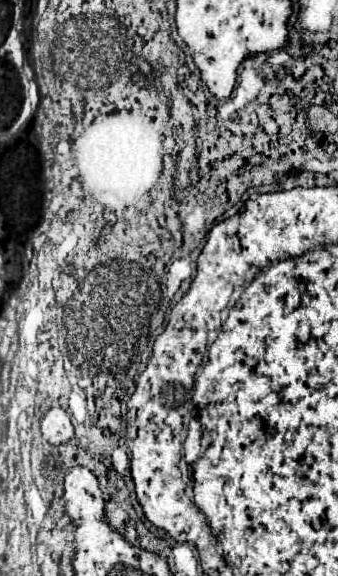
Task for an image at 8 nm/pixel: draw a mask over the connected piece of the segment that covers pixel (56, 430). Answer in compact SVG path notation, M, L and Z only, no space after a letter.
M52 407L46 415L52 415L52 417L42 419L42 437L52 445L68 443L74 435L74 427L70 423L70 417L66 417L68 413L60 407Z

